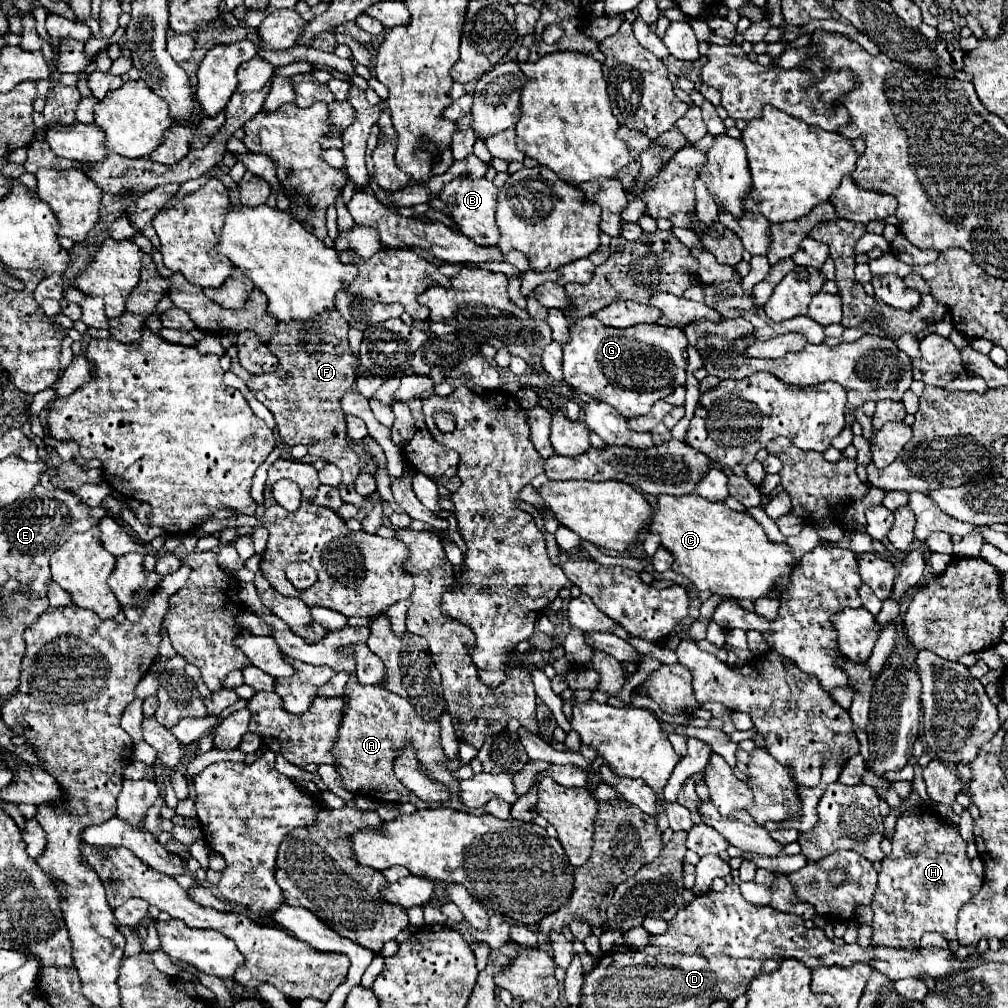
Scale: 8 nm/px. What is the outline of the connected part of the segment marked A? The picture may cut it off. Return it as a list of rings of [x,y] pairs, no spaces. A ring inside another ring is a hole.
[[[351,678],[347,682],[345,694],[349,706],[343,716],[343,726],[339,728],[339,742],[335,746],[335,760],[339,760],[339,776],[343,780],[343,788],[353,794],[365,794],[375,798],[377,802],[411,802],[417,808],[429,808],[427,802],[415,798],[411,790],[407,790],[393,774],[393,758],[403,748],[407,738],[413,738],[415,748],[419,750],[419,760],[427,766],[427,772],[447,784],[449,790],[459,790],[459,778],[447,768],[447,756],[441,746],[439,722],[423,720],[415,714],[415,708],[389,690],[375,692],[375,688],[363,688]]]

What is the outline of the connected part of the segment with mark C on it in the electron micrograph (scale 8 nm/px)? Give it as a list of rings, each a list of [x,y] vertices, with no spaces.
[[[695,494],[687,496],[659,496],[659,508],[655,510],[651,532],[661,534],[661,544],[667,548],[673,556],[673,570],[681,576],[685,576],[699,592],[709,590],[713,594],[731,596],[731,598],[765,598],[769,592],[787,594],[791,586],[791,574],[797,564],[791,548],[787,544],[771,542],[765,534],[765,530],[755,522],[753,516],[745,512],[735,512],[727,508],[723,502],[709,502],[705,498],[699,498]]]

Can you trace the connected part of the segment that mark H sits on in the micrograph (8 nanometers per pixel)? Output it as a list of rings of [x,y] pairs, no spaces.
[[[911,812],[903,814],[897,820],[893,834],[893,852],[883,858],[879,870],[879,886],[875,892],[875,900],[871,904],[873,916],[873,944],[889,946],[889,948],[917,948],[919,938],[927,930],[935,930],[939,934],[947,934],[949,940],[955,938],[955,922],[963,904],[967,904],[981,888],[981,878],[977,878],[971,870],[971,860],[967,856],[967,844],[959,836],[959,830],[953,824],[943,822],[939,816],[931,812]]]

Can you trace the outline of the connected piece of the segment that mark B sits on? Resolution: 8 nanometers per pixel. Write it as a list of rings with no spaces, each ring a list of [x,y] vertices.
[[[457,178],[453,182],[449,182],[447,186],[443,186],[441,196],[445,198],[445,202],[449,202],[449,212],[453,216],[453,220],[457,222],[459,230],[469,236],[475,244],[479,246],[496,246],[499,239],[499,231],[493,220],[493,208],[497,202],[497,186],[493,182],[489,182],[487,178],[481,180],[469,180],[469,178]]]

